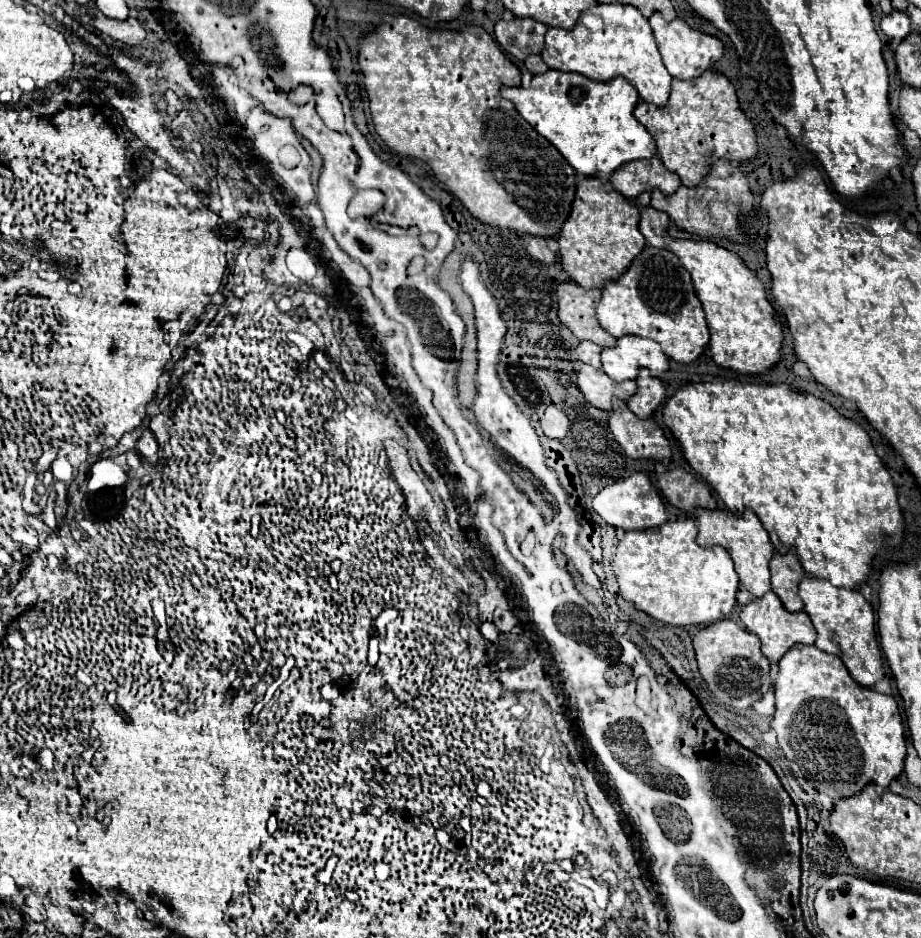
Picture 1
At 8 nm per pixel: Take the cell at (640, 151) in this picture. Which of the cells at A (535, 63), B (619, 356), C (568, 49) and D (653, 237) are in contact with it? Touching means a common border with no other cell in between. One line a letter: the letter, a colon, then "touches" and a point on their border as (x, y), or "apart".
A: touches (540, 72)
B: apart
C: touches (600, 80)
D: apart

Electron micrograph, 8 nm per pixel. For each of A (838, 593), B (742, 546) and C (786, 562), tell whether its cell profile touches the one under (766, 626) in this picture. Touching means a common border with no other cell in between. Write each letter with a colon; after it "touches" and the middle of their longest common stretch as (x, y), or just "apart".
A: touches (812, 623)
B: touches (763, 595)
C: touches (783, 603)

